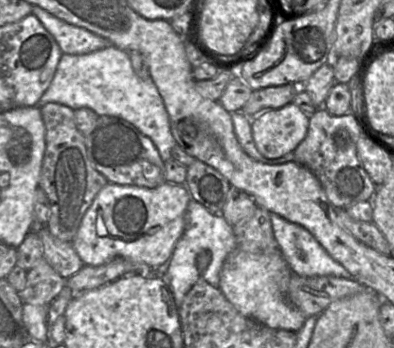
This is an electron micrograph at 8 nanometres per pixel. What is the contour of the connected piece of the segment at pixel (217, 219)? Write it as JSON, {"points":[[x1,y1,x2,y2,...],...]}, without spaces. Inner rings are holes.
{"points":[[190,199,185,216,185,228,182,236,175,244,173,253,167,264,162,268,175,306,178,310,186,293,199,280,204,280,211,286,218,288,220,272,228,256,237,248,236,238,231,226,221,214,209,212,203,205],[202,250,211,252,211,261,204,271,196,267,196,256]]}

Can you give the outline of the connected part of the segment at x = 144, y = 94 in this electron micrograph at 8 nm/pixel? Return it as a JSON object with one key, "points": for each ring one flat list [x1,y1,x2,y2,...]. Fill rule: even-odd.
{"points":[[113,45,84,55,62,54,54,77,42,94,35,107,41,108,47,103,59,103,73,110,87,107,97,115,107,115,122,118,135,126,155,145,163,162,172,158,171,150,177,144,169,125,169,118,159,91,150,78,140,78,134,72,129,53]]}

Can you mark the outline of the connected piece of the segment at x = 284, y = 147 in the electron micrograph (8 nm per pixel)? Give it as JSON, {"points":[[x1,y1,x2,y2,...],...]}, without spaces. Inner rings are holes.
{"points":[[292,102,250,119,255,146,270,159,293,152,305,138,309,126,309,115]]}

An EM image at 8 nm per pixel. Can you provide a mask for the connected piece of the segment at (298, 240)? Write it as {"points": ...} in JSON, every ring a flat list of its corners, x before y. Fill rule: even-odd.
{"points":[[270,213,273,235,291,271,302,277,335,276,353,279,351,274,302,226]]}

